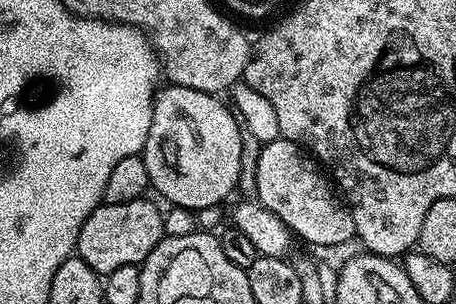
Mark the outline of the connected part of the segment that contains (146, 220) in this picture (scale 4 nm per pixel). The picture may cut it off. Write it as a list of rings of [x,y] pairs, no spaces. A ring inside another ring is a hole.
[[[148,197],[136,198],[127,204],[105,202],[94,208],[91,216],[79,228],[76,257],[82,258],[91,269],[102,276],[115,272],[115,268],[136,266],[145,261],[154,248],[166,237],[161,210]]]

